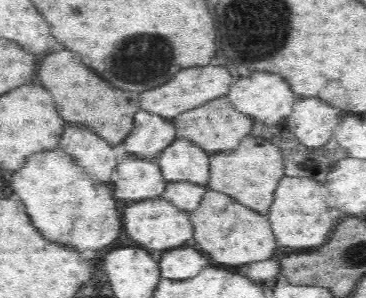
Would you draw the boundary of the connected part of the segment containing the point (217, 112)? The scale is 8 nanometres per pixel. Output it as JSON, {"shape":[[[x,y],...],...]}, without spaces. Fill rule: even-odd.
{"shape":[[[227,96],[215,98],[197,106],[194,109],[186,110],[171,119],[175,125],[177,138],[185,138],[193,141],[197,146],[203,148],[208,153],[218,153],[233,150],[239,146],[242,138],[250,134],[255,120],[252,116],[239,112],[231,104]]]}

